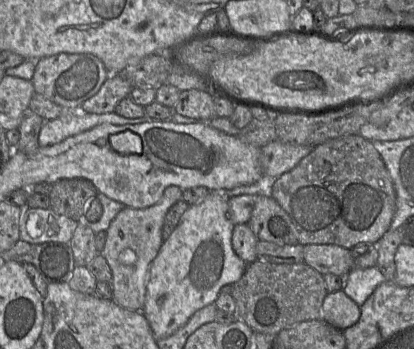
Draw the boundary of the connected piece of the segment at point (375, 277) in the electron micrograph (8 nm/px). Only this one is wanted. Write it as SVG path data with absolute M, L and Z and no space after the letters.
M377 265L369 268L354 267L345 277L343 291L358 306L362 306L377 286L386 280Z

